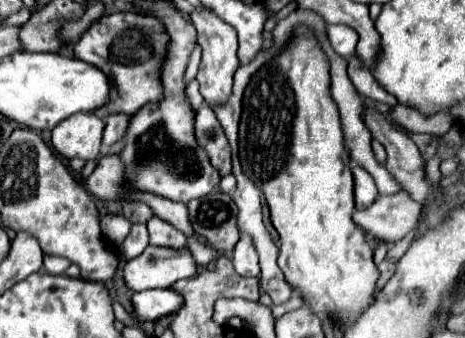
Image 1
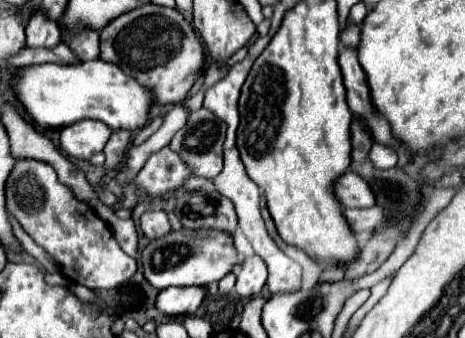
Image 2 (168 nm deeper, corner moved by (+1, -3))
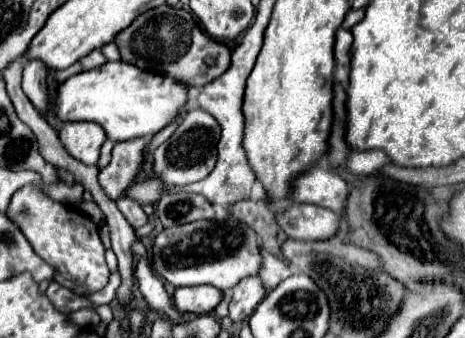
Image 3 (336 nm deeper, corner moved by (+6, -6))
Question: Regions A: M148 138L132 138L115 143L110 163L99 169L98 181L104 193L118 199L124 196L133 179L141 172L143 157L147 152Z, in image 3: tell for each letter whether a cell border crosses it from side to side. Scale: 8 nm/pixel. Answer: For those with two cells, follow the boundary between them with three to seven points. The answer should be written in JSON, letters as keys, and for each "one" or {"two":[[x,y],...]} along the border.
{"A":"one"}

